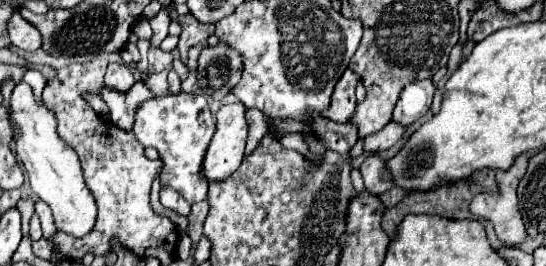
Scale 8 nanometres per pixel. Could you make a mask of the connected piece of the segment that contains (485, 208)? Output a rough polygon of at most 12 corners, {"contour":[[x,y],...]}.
{"contour":[[529,154],[497,172],[499,194],[479,194],[469,212],[491,220],[509,246],[527,238],[515,194]]}

